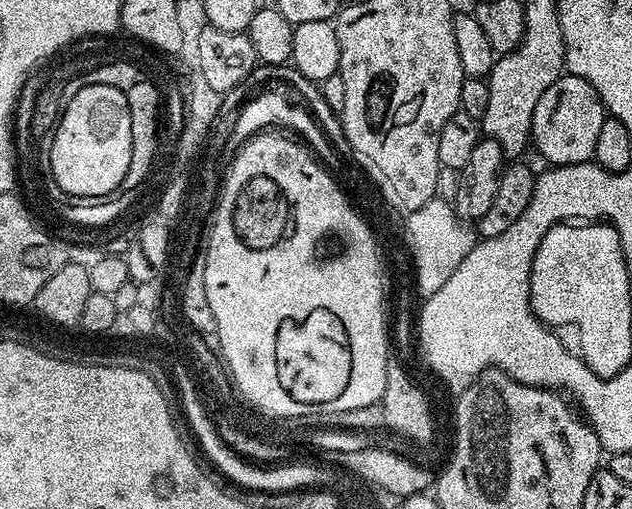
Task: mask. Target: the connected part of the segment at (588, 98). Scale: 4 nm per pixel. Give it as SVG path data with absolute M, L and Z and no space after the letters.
M562 73L559 79L537 100L537 108L533 108L533 124L531 125L531 142L539 149L541 157L551 166L576 166L594 159L597 148L597 135L601 132L601 124L605 117L605 107L599 94L585 78L576 74Z

